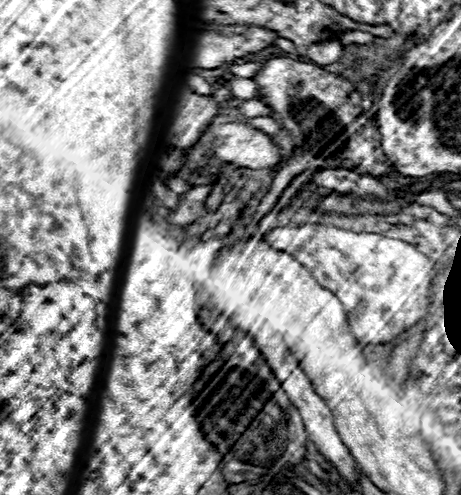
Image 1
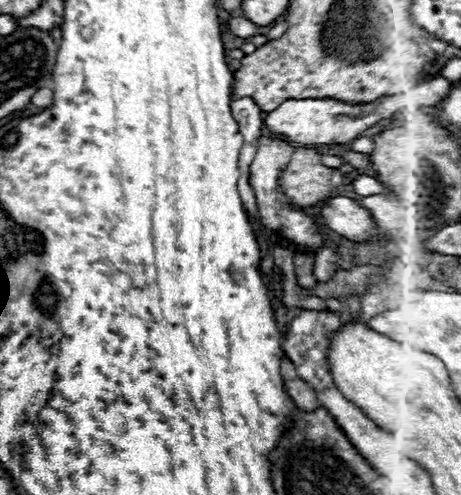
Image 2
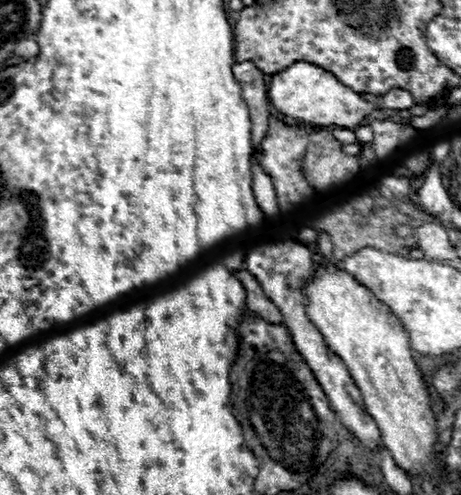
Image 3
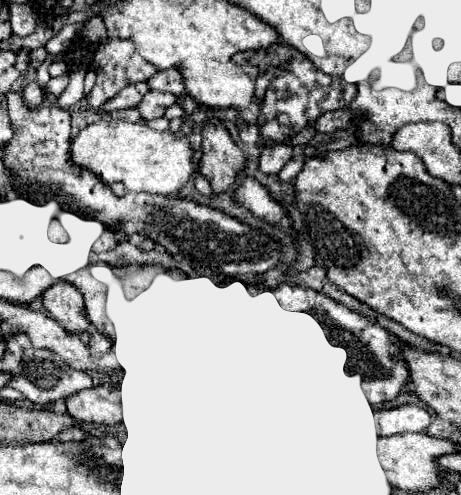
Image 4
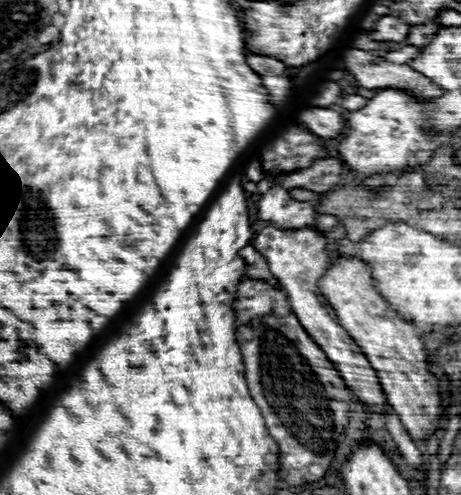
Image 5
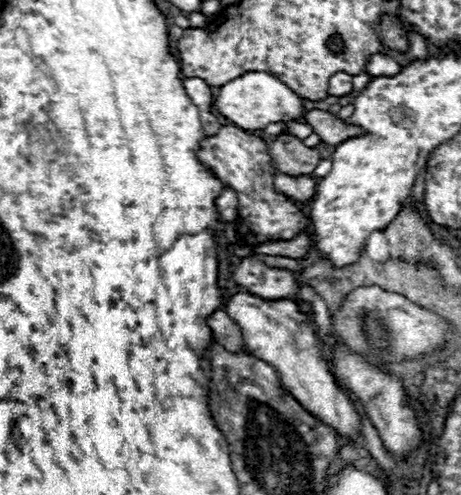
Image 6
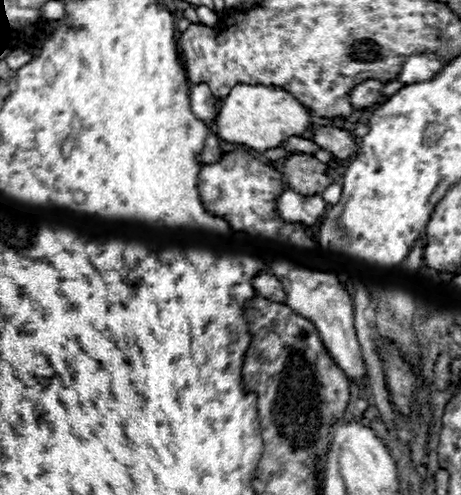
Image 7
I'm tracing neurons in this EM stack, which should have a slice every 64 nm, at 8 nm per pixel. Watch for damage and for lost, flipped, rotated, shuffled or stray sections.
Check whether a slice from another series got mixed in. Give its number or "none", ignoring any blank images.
4

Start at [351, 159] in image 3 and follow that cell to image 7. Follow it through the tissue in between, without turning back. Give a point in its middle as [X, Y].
[304, 174]

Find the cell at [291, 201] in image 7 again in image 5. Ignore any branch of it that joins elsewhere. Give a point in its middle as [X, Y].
[323, 121]

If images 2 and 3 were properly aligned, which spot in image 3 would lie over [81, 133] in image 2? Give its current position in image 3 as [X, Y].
[76, 93]

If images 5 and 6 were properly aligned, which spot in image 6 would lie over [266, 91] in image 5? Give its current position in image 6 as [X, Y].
[198, 109]

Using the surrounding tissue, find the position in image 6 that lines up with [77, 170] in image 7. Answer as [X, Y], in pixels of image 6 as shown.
[63, 129]

